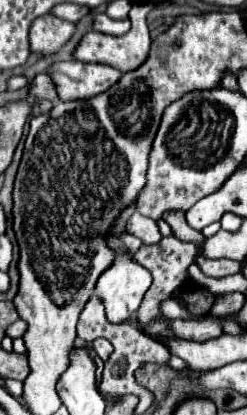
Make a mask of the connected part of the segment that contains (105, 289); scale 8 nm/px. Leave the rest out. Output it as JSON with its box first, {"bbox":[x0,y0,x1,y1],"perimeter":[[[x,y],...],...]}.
{"bbox":[95,252,151,322],"perimeter":[[[121,252],[113,266],[99,276],[95,294],[103,300],[109,322],[123,322],[137,314],[137,308],[151,286],[151,274],[141,264],[133,262],[131,252]]]}

